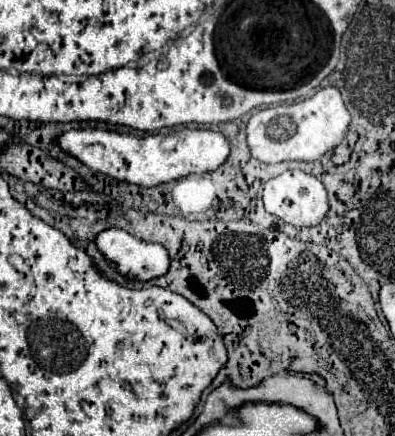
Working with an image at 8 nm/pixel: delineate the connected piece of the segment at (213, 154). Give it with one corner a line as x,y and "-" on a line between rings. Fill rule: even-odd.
87,127
65,131
55,137
55,143
95,173
109,175
117,181
135,183
139,187
155,187
191,173
215,171
229,155
229,141
219,131
189,127
179,129
171,135
133,135

